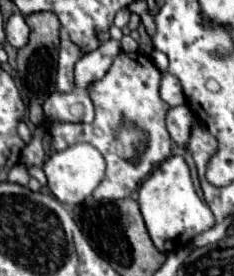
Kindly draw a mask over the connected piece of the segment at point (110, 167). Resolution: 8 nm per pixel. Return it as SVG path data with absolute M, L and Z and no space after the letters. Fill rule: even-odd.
M119 53L107 75L89 89L95 103L95 119L91 125L53 125L49 129L51 147L63 151L75 143L91 143L97 147L107 163L105 177L93 191L95 199L117 201L129 197L139 183L171 155L171 135L165 127L165 113L169 105L159 95L161 73L143 53ZM143 131L145 133L143 133ZM133 161L133 163L131 163ZM139 161L139 163L137 163Z

